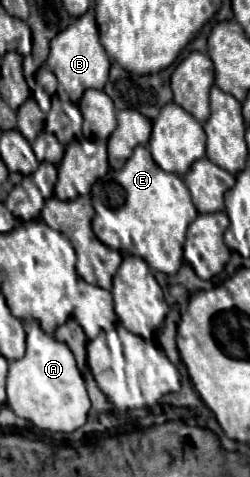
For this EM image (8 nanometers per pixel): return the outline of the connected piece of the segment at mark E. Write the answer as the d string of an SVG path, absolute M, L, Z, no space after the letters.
M138 146L134 154L130 156L130 160L124 164L124 168L108 170L108 174L92 186L92 204L96 210L96 216L92 220L92 230L102 244L118 252L128 252L128 254L144 258L152 270L158 270L164 274L178 272L182 264L182 246L184 246L186 230L190 222L198 216L198 212L190 200L190 192L184 180L178 174L164 172L152 160L146 146Z

